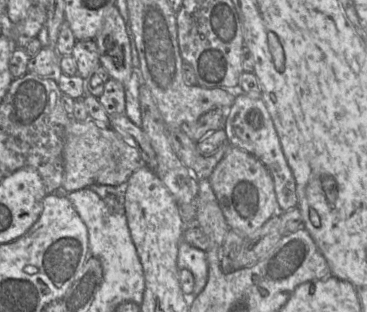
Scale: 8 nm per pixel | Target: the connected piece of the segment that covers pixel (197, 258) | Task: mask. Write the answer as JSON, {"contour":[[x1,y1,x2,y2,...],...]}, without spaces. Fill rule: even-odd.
{"contour":[[183,239,178,246,177,266,181,269,189,270,194,276,195,296,204,289,208,279,208,263,206,252,195,248]]}

